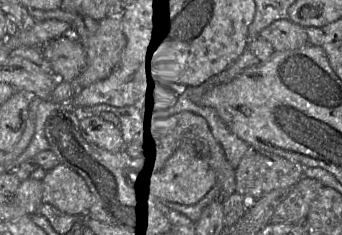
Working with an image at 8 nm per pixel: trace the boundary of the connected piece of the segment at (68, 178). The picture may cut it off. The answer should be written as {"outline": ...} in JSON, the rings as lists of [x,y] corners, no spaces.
{"outline":[[[58,164],[47,171],[41,180],[42,202],[63,213],[82,216],[90,207],[90,193],[83,180],[72,170]]]}

